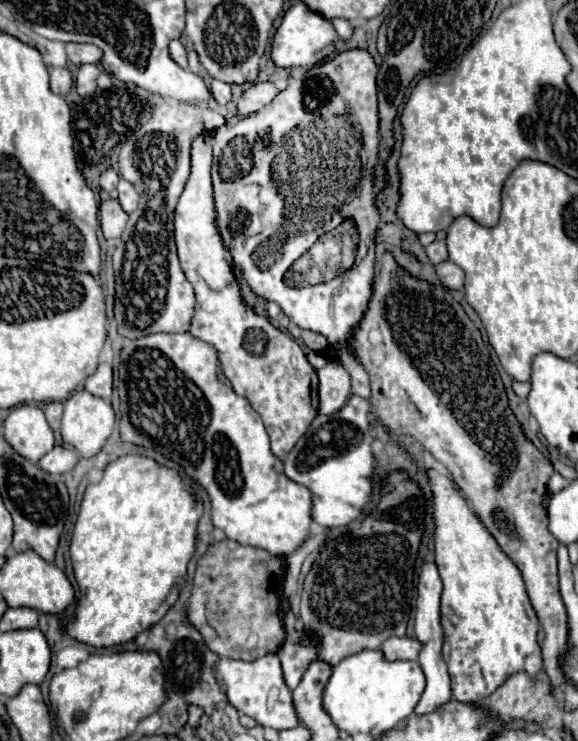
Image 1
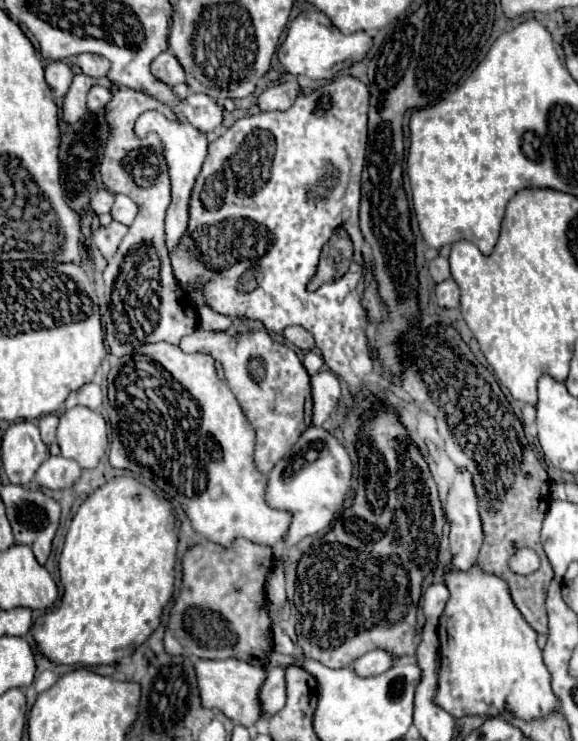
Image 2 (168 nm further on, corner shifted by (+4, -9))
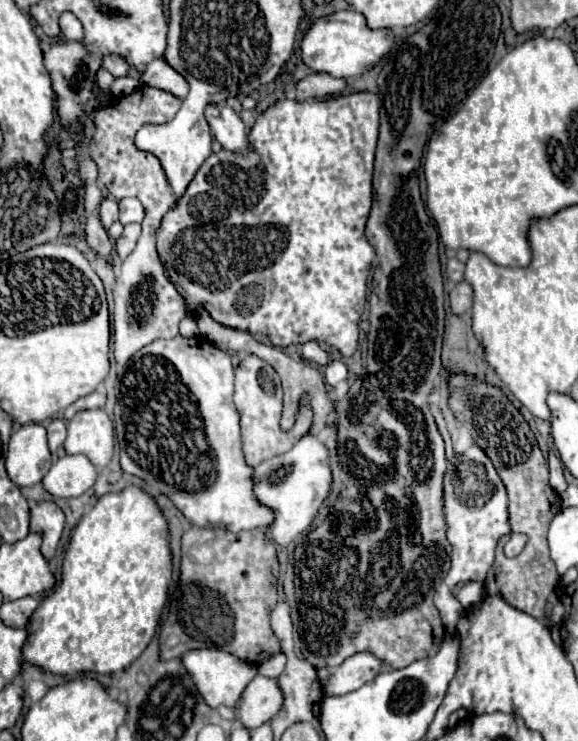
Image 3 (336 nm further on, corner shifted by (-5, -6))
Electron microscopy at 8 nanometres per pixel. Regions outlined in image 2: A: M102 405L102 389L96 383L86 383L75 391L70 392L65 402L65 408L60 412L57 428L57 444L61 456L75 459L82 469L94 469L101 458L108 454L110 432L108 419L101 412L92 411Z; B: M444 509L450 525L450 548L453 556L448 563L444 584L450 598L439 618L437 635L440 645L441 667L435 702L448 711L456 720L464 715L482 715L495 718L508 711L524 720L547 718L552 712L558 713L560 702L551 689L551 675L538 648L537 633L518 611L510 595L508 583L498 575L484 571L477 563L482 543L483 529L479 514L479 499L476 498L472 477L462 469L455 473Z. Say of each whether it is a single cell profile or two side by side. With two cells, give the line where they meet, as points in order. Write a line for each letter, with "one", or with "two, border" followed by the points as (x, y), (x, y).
A: two, border (64, 409), (75, 405), (83, 405), (91, 409)
B: two, border (451, 562), (457, 569), (461, 570), (466, 569), (474, 562), (476, 563)

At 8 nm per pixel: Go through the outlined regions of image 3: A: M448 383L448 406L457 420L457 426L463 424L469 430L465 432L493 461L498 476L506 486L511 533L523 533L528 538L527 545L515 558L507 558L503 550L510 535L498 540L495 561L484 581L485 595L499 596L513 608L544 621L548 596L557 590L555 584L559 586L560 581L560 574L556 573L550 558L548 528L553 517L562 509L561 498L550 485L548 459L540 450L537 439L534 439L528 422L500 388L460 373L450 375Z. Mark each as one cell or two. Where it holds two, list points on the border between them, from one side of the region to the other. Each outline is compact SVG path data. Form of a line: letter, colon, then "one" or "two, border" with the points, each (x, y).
A: one

